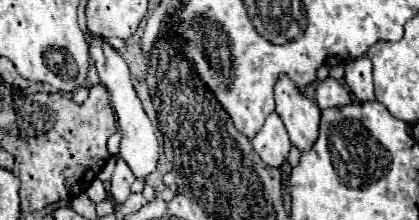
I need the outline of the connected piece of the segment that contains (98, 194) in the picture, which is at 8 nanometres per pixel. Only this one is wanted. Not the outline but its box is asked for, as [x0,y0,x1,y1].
[87,181,107,203]

